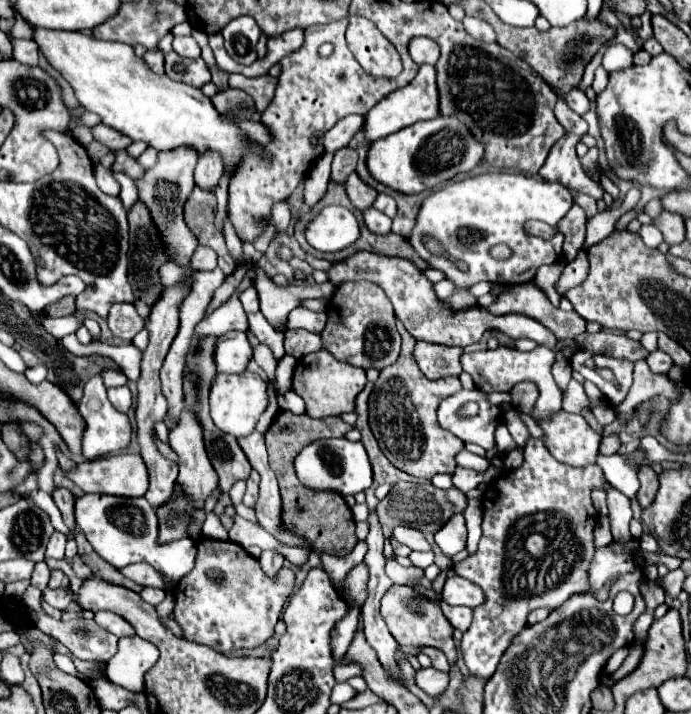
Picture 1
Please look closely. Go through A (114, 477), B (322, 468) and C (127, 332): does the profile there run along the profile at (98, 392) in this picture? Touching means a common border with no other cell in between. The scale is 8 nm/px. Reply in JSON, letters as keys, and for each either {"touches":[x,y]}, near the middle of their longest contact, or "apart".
{"A":{"touches":[102,456]},"B":"apart","C":"apart"}

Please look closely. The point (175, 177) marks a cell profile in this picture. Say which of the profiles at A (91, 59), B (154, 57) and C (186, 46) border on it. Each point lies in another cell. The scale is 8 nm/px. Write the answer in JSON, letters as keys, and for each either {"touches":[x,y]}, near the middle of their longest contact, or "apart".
{"A":{"touches":[179,146]},"B":"apart","C":"apart"}

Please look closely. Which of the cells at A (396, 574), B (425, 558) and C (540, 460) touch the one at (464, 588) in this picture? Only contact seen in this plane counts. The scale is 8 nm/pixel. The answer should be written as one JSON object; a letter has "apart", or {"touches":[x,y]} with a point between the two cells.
{"A":"apart","B":"apart","C":{"touches":[475,585]}}

